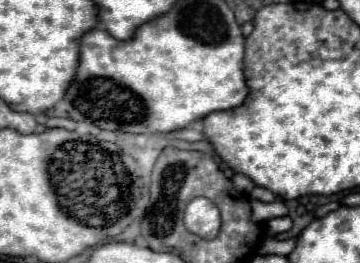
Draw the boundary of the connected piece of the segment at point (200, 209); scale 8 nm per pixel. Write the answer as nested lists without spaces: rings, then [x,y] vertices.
[[[196,197],[186,207],[184,225],[186,225],[186,229],[190,233],[194,233],[194,235],[198,235],[202,239],[213,239],[220,231],[220,211],[210,199]]]

